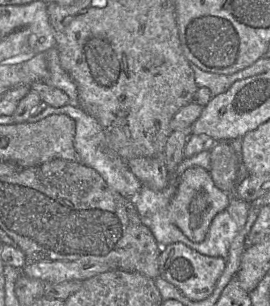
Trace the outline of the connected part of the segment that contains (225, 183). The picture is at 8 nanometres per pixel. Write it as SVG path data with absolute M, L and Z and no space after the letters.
M230 141L214 143L210 150L210 175L215 186L227 194L232 194L237 186L239 160Z

